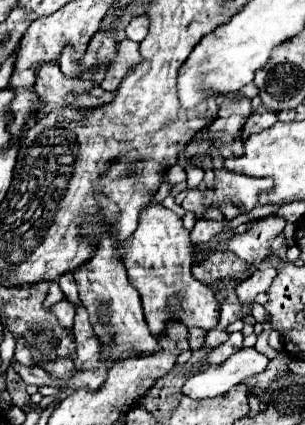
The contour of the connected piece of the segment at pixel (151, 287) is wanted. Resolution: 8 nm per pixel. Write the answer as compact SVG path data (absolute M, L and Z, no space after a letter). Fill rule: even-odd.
M149 202L141 210L139 226L131 238L123 242L115 238L115 252L127 268L129 282L141 296L145 320L153 336L161 334L161 300L165 300L165 308L187 328L201 326L205 330L213 330L217 326L219 304L215 294L191 274L194 245L189 240L183 220L173 210L167 210L163 204Z

